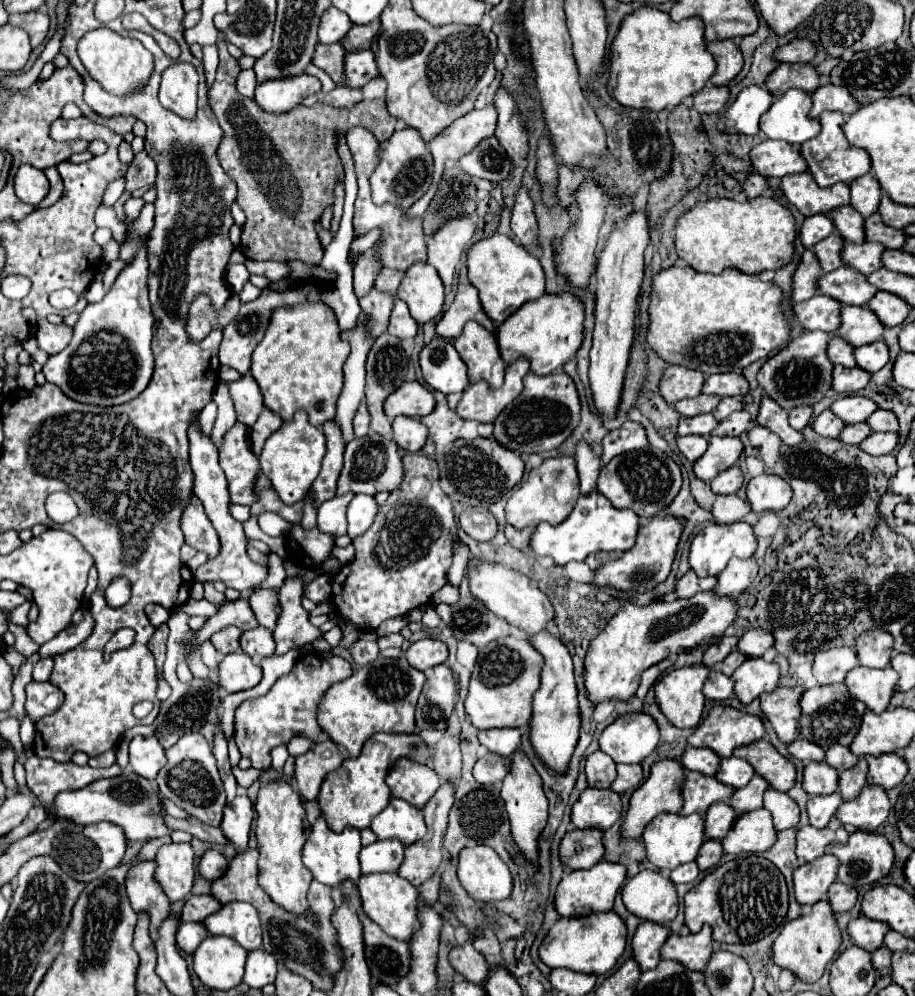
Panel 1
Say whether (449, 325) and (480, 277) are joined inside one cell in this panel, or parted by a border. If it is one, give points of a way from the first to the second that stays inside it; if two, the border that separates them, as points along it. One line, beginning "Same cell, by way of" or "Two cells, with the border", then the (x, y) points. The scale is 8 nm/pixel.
Two cells, with the border (464, 264), (467, 266), (467, 275), (472, 286), (478, 291), (484, 312), (490, 320), (493, 320), (496, 326)

